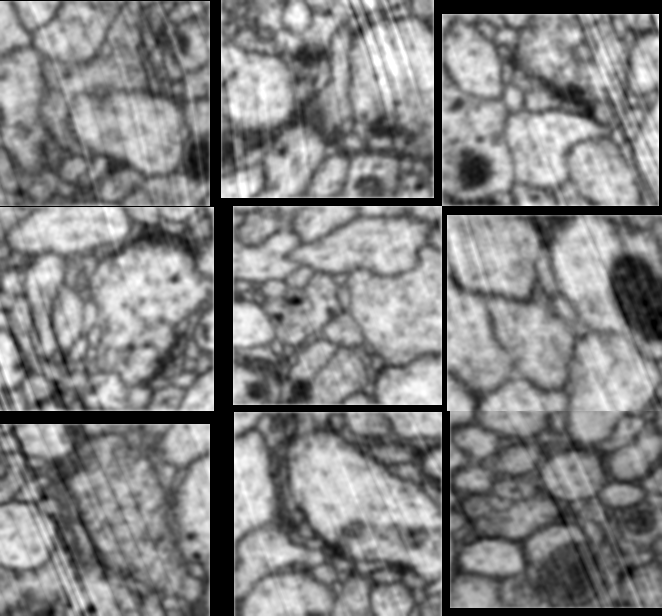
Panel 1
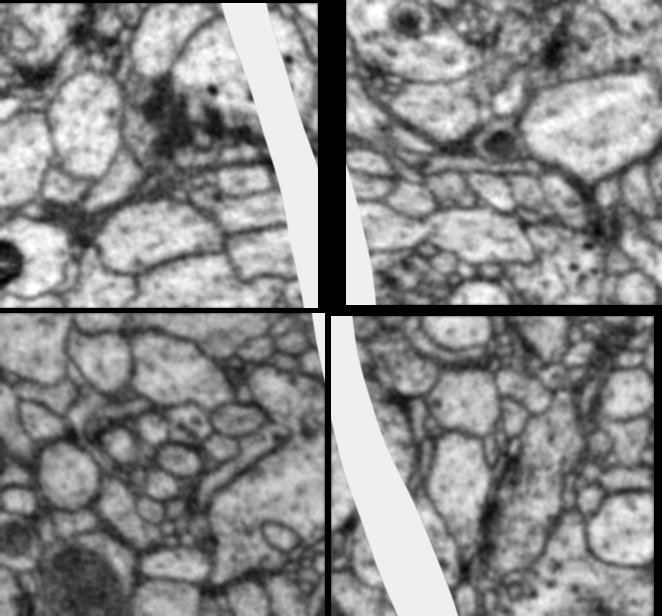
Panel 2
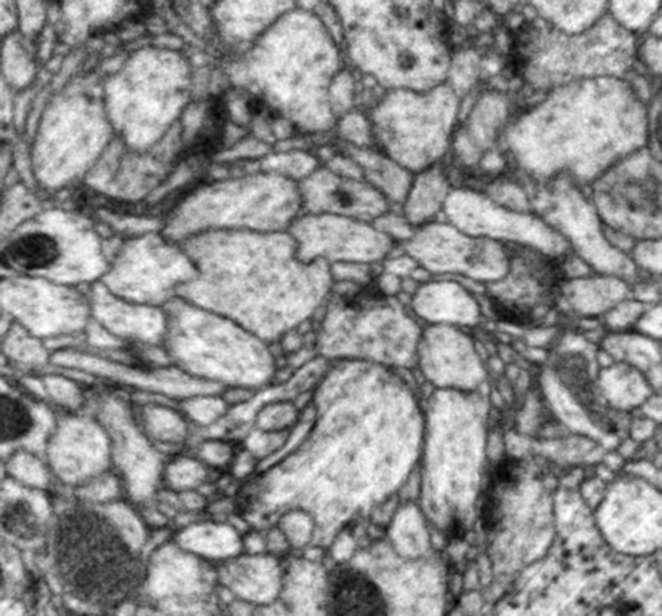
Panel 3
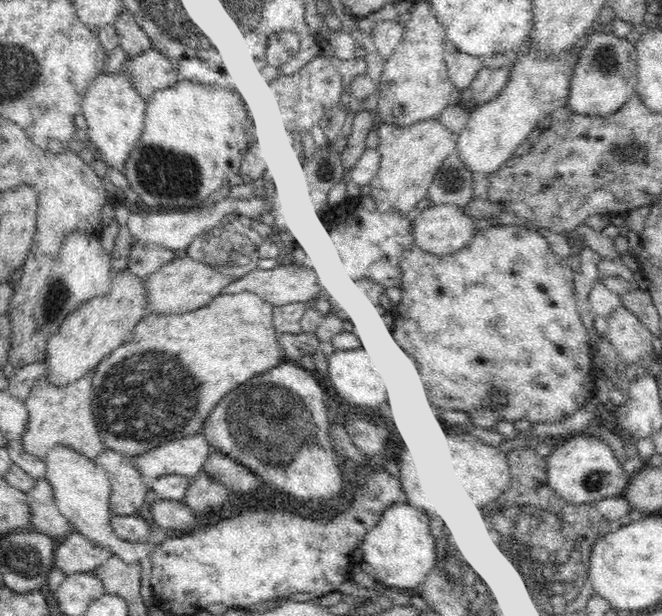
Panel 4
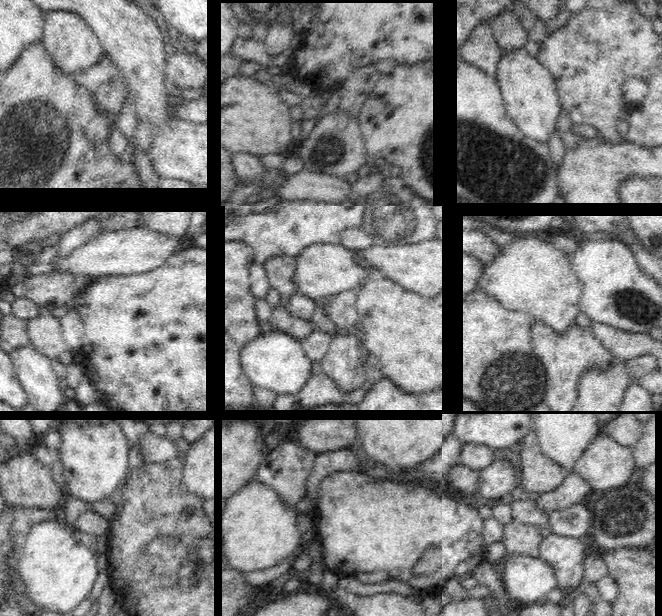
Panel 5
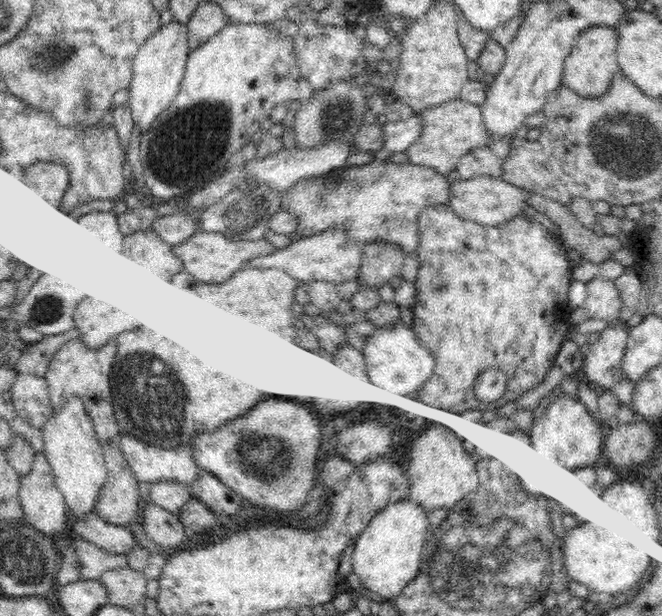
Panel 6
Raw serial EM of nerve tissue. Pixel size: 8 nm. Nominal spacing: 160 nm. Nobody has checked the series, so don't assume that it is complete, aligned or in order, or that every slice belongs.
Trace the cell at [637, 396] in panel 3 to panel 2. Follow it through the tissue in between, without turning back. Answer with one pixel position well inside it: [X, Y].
[625, 394]

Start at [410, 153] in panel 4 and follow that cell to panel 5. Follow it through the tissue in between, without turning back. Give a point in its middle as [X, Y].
[193, 152]

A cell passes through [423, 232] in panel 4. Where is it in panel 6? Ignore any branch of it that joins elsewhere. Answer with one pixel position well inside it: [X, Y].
[484, 200]

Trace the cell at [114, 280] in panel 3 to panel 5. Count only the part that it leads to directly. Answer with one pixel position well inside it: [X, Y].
[565, 357]

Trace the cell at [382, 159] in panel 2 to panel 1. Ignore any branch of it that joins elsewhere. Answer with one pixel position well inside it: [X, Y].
[326, 181]

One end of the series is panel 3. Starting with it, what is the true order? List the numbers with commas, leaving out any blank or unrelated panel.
3, 2, 1, 5, 6, 4

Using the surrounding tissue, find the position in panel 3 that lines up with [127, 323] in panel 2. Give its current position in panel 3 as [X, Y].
[172, 312]

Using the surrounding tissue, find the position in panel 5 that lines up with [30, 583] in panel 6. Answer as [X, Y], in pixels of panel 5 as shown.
[617, 544]

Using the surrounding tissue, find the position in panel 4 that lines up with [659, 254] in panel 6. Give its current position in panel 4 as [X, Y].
[661, 262]

